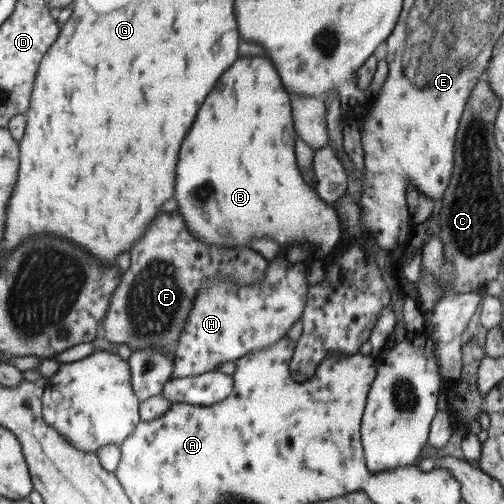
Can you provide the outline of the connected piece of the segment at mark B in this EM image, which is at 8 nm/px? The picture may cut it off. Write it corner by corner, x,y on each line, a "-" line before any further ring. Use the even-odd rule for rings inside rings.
266,57
237,58
219,76
217,86
211,88
207,100
201,104
183,144
176,163
173,198
187,231
203,243
221,247
247,248
251,238
273,237
280,250
287,245
309,243
313,259
326,258
342,235
335,210
325,204
317,193
301,178
296,167
294,130
290,100
281,86
275,67

